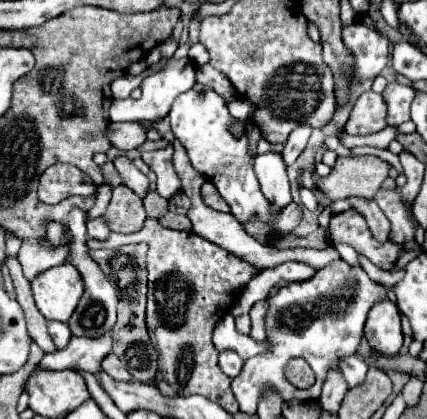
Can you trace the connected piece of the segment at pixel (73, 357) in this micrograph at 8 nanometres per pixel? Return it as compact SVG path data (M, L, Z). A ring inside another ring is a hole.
M112 333L102 337L72 337L68 349L46 353L40 361L40 369L64 371L80 367L94 375L102 371L102 359L112 351Z

